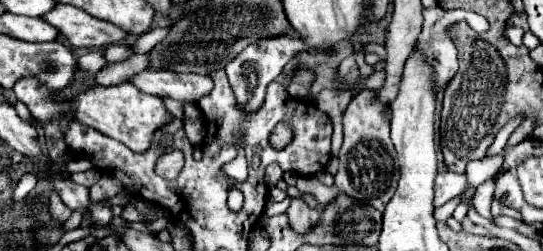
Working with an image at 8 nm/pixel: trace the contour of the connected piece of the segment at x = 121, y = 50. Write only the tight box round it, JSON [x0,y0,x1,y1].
[104,44,134,62]

